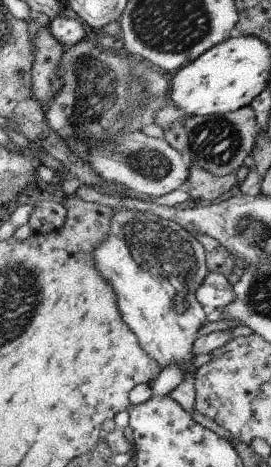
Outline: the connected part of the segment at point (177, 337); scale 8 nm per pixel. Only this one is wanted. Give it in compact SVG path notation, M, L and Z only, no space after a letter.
M127 209L121 211L114 210L113 217L111 217L111 221L109 221L107 237L105 237L105 239L93 249L91 259L93 259L93 265L95 265L95 269L99 271L101 279L103 279L105 283L111 285L111 289L113 289L113 293L115 293L115 303L117 303L119 315L121 315L123 323L129 327L129 331L137 337L137 343L139 343L139 347L143 349L143 353L145 353L147 357L151 357L151 359L159 365L159 369L165 369L167 365L177 363L177 365L181 367L181 371L183 371L183 377L185 377L185 375L189 373L189 367L192 365L191 361L195 358L195 355L193 355L191 351L193 351L193 341L197 339L196 333L207 323L205 316L208 311L199 305L199 302L195 299L195 289L203 283L203 277L205 277L208 272L207 267L205 267L203 246L188 231L185 231L185 229L179 227L179 225L173 223L171 220L164 220L160 217L155 217L153 213L143 213Z

